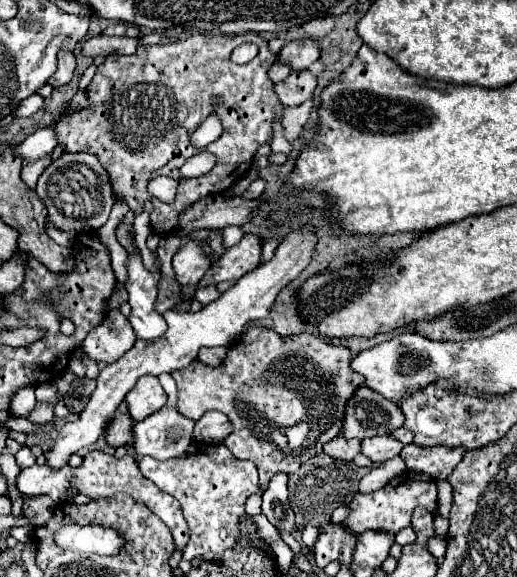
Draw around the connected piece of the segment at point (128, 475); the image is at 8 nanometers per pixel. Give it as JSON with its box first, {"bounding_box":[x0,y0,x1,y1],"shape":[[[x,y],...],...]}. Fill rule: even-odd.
{"bounding_box":[16,450,190,550],"shape":[[[92,450],[90,454],[84,456],[84,462],[78,468],[72,468],[70,464],[62,466],[62,468],[46,468],[44,466],[32,466],[32,468],[24,468],[16,480],[18,490],[22,494],[30,494],[30,496],[38,496],[38,494],[48,494],[54,502],[62,502],[66,498],[66,490],[74,488],[80,494],[86,494],[90,500],[100,500],[100,498],[110,498],[118,492],[124,492],[128,496],[132,496],[134,500],[138,500],[140,504],[146,504],[146,508],[150,508],[150,512],[154,512],[160,520],[164,520],[164,524],[170,528],[172,538],[176,548],[184,550],[184,546],[190,540],[190,528],[186,524],[186,518],[182,516],[180,504],[178,500],[174,500],[170,494],[162,492],[158,486],[154,486],[148,478],[142,476],[142,472],[138,470],[136,460],[126,454],[122,458],[116,458],[112,454],[104,454],[100,450]]]}

